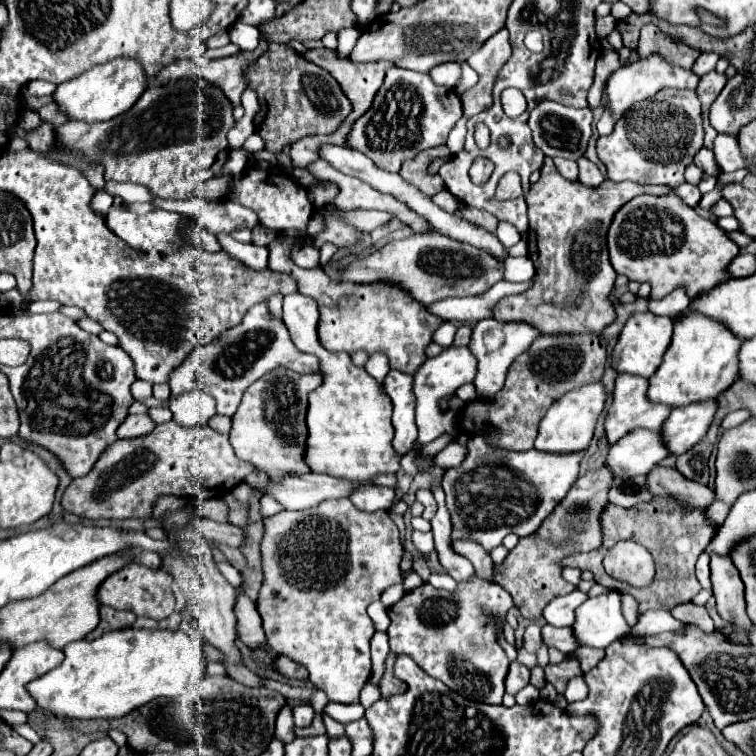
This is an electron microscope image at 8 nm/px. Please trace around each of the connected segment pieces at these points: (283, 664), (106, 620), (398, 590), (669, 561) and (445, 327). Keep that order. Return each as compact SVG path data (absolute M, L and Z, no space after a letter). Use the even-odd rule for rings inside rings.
M278 657L274 665L278 665L278 671L288 679L300 679L300 681L308 679L308 671L302 665L296 665L294 661L290 661L288 657Z
M100 605L100 623L98 627L88 635L88 639L96 639L100 635L104 635L106 631L114 631L114 629L126 629L132 627L136 621L136 615L132 611L116 611L114 607L106 607Z
M399 583L384 591L384 593L381 595L381 601L387 608L390 608L392 605L398 602L404 594L405 591L403 585L402 583Z
M654 495L652 501L630 509L618 507L618 505L606 505L606 509L600 515L600 527L602 527L602 545L598 549L590 553L572 553L570 557L564 557L560 565L588 569L594 573L596 583L606 585L608 589L618 593L630 593L638 601L638 615L650 609L674 609L678 605L690 603L692 597L700 591L700 583L696 581L696 575L694 575L694 565L698 555L706 549L708 541L714 537L714 529L716 529L714 521L708 521L706 511L684 507L674 497ZM620 539L632 539L644 545L652 553L656 563L656 575L652 585L644 589L636 589L630 585L608 585L608 575L602 567L602 557L606 549Z
M446 321L440 325L440 329L434 333L434 343L442 345L442 347L450 347L452 345L452 339L454 339L454 333L456 333L456 327Z

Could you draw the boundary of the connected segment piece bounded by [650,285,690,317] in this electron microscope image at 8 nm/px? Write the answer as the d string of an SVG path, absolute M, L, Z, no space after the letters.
M678 285L672 293L668 293L666 297L658 299L658 301L650 301L650 311L654 311L654 315L674 315L680 309L686 309L690 303L690 297L686 293L686 289L682 285Z

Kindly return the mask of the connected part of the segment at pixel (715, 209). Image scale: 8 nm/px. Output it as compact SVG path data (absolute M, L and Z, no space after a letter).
M721 198L720 200L716 201L714 205L712 205L710 213L712 213L712 215L716 215L717 218L722 218L732 216L734 209L727 200Z

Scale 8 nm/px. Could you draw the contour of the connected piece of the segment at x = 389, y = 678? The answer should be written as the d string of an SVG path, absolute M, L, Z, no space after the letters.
M390 652L386 660L386 673L382 677L382 681L380 681L380 693L382 693L382 697L390 697L390 695L406 691L406 683L396 681L394 676L393 668L395 660L396 654Z

